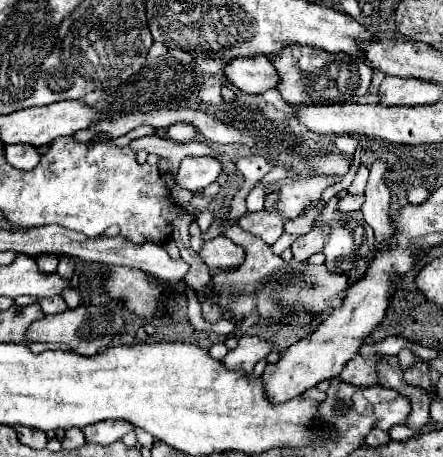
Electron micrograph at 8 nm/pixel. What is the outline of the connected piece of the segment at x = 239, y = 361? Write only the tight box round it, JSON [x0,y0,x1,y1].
[222,334,276,374]

